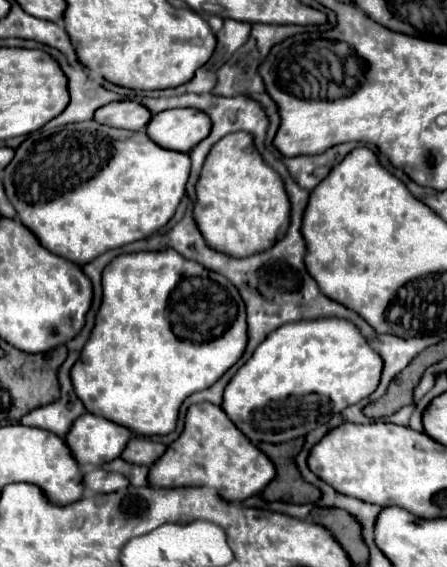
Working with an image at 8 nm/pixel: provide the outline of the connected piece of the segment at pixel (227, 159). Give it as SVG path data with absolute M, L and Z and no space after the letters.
M233 132L221 138L205 158L195 184L193 218L207 246L231 258L247 258L271 248L285 236L289 224L289 198L283 180L259 156L247 132Z

